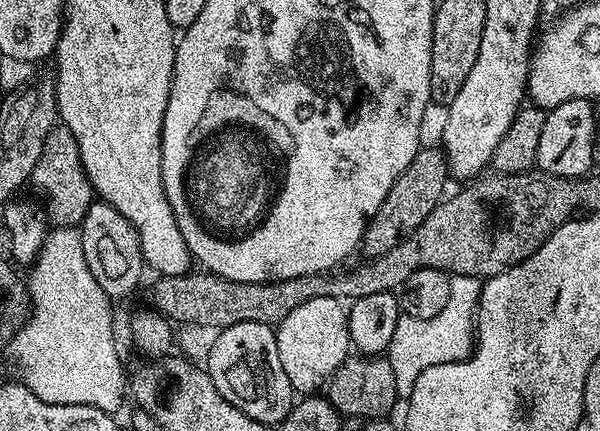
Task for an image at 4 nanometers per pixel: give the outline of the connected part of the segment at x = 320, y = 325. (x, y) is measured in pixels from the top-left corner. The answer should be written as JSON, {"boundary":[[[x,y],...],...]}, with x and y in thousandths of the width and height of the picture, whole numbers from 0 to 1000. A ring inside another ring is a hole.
{"boundary":[[[527,689],[505,701],[462,752],[458,770],[463,833],[483,877],[488,910],[500,916],[532,910],[552,870],[575,840],[587,810],[578,715],[560,691]]]}

